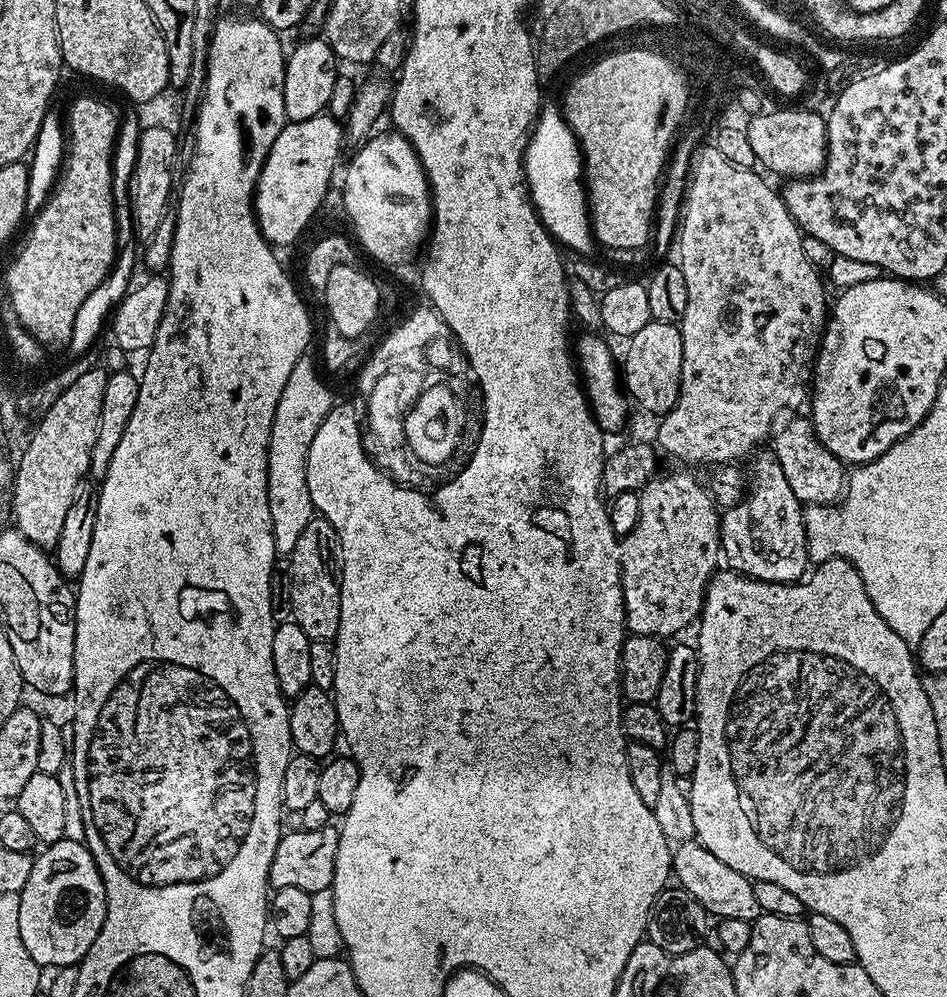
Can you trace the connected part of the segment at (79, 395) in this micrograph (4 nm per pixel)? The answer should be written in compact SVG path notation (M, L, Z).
M97 366L77 379L74 386L70 386L31 429L26 452L15 465L16 479L12 481L10 516L16 519L16 531L39 548L55 549L58 534L62 534L62 522L70 510L70 502L74 502L76 491L89 475L90 450L94 450L94 438L98 434L98 418L102 410L102 393L106 390L108 378L109 373Z

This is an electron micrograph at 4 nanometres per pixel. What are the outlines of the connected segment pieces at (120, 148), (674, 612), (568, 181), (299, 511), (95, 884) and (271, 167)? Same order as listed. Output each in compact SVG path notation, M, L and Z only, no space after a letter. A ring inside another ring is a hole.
M128 116L119 121L116 134L116 146L112 150L112 198L116 205L116 261L112 263L112 268L108 271L108 276L94 291L82 302L78 310L78 318L74 318L74 334L70 345L73 353L79 354L88 351L96 343L96 335L100 331L105 331L106 321L111 317L115 307L128 295L130 285L133 283L132 271L138 268L138 248L132 245L134 241L134 229L132 227L132 213L130 204L130 185L132 183L132 171L136 165L136 151L142 124L139 124L134 117Z
M672 472L669 476L657 474L647 483L638 492L638 526L634 526L630 534L619 537L624 623L631 635L669 638L668 636L690 627L691 624L693 627L704 609L704 591L708 589L708 583L717 571L716 563L721 563L722 560L721 513L712 501L707 487L701 481L699 484L688 472Z
M545 103L538 114L537 122L529 137L525 152L525 179L545 228L561 244L588 256L596 242L591 231L590 210L584 187L582 153L563 113L556 103Z
M305 354L294 366L294 370L290 370L290 379L282 389L282 398L278 398L278 410L274 410L274 422L268 443L268 497L277 557L291 557L302 530L306 530L306 526L314 519L310 490L306 486L306 458L310 454L310 442L314 442L314 434L318 434L318 426L322 426L322 418L326 418L333 403L331 390L316 373L316 364L311 360L311 355Z
M63 839L47 845L43 851L33 859L30 878L26 878L26 886L18 894L18 930L22 934L22 946L26 946L30 958L41 969L71 968L79 965L102 930L108 909L106 886L87 844Z
M321 114L305 120L293 120L285 123L284 128L274 138L274 146L270 146L268 157L256 180L256 195L254 207L256 210L256 225L259 226L264 239L273 246L292 244L304 232L304 227L312 220L312 215L320 208L324 195L328 192L328 183L332 180L332 171L340 160L340 148L345 147L344 129L341 121L327 114Z

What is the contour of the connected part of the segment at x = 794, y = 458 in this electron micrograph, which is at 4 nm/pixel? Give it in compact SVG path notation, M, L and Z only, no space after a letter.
M807 415L796 416L793 420L785 419L775 433L774 451L782 466L782 474L786 474L786 482L790 482L790 490L799 498L800 503L810 504L837 503L846 491L846 465L839 460L816 437L816 428Z

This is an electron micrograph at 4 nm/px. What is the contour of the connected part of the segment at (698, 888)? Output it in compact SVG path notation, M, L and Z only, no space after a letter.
M696 840L675 845L672 853L672 876L675 883L685 888L694 898L698 898L698 902L702 902L702 906L713 917L722 920L742 918L751 922L761 915L758 901L754 898L752 881L738 874L738 870L730 870L726 862L714 858L714 854L710 854L710 850L703 848Z

